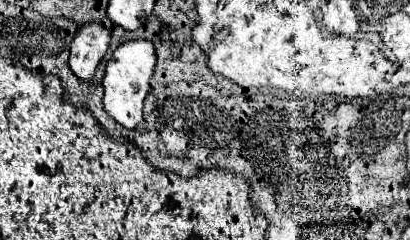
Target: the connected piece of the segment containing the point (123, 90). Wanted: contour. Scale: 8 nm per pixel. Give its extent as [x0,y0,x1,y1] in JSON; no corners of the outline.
[103,39,157,129]

